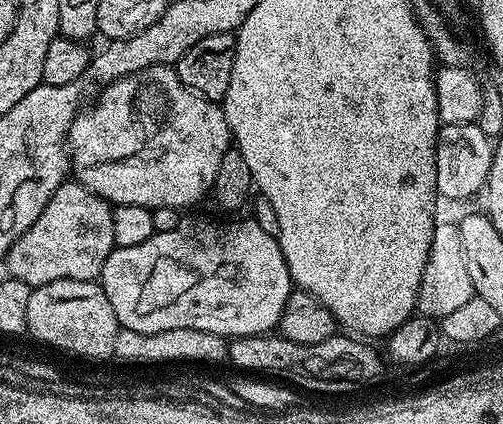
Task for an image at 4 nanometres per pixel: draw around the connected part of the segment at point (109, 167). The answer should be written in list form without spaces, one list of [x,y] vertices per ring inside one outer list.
[[[157,63],[143,71],[137,71],[131,75],[121,75],[111,83],[101,88],[102,96],[91,105],[90,108],[79,110],[73,121],[70,123],[70,131],[64,136],[65,146],[70,156],[70,171],[73,178],[84,185],[92,193],[96,193],[111,205],[144,205],[151,209],[155,207],[177,207],[185,209],[190,207],[202,194],[211,190],[214,178],[217,177],[217,170],[220,168],[220,161],[226,150],[232,147],[232,136],[230,126],[226,120],[226,114],[222,112],[217,102],[211,101],[198,91],[193,91],[184,81],[180,81],[177,70],[169,63]]]

